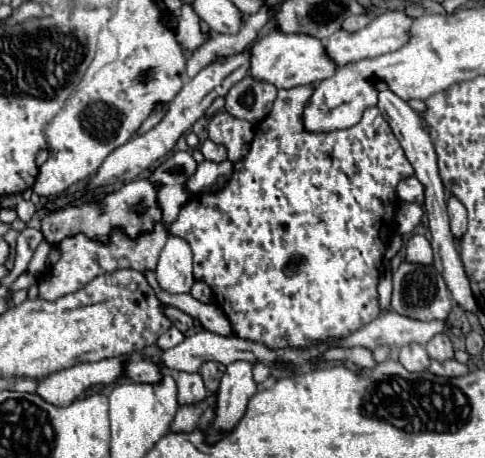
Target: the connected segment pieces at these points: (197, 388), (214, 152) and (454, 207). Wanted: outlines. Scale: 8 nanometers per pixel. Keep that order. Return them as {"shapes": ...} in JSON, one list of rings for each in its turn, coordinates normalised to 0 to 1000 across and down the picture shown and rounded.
{"shapes":[[[[367,814],[363,845],[367,845],[367,880],[371,884],[412,880],[429,862],[429,854],[416,836],[416,823],[408,814]]],[[[425,303],[425,308],[416,312],[412,330],[416,330],[421,343],[425,343],[429,352],[437,352],[437,356],[458,356],[458,352],[466,352],[466,325],[462,325],[458,317],[437,312],[433,303]]],[[[928,430],[928,439],[924,439],[924,469],[928,469],[932,513],[948,526],[953,513],[961,509],[965,478],[961,478],[961,456],[957,456],[957,448],[953,448],[940,430]]]]}

